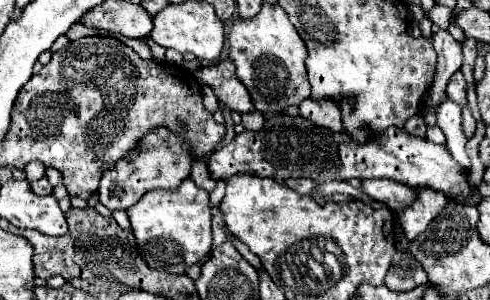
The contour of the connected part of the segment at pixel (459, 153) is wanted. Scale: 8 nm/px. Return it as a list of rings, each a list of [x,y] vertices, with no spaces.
[[[445,100],[439,104],[437,108],[437,126],[443,130],[445,138],[447,138],[447,148],[453,156],[453,160],[465,170],[471,170],[471,160],[465,154],[465,144],[467,144],[467,136],[461,128],[461,106],[453,100]]]

